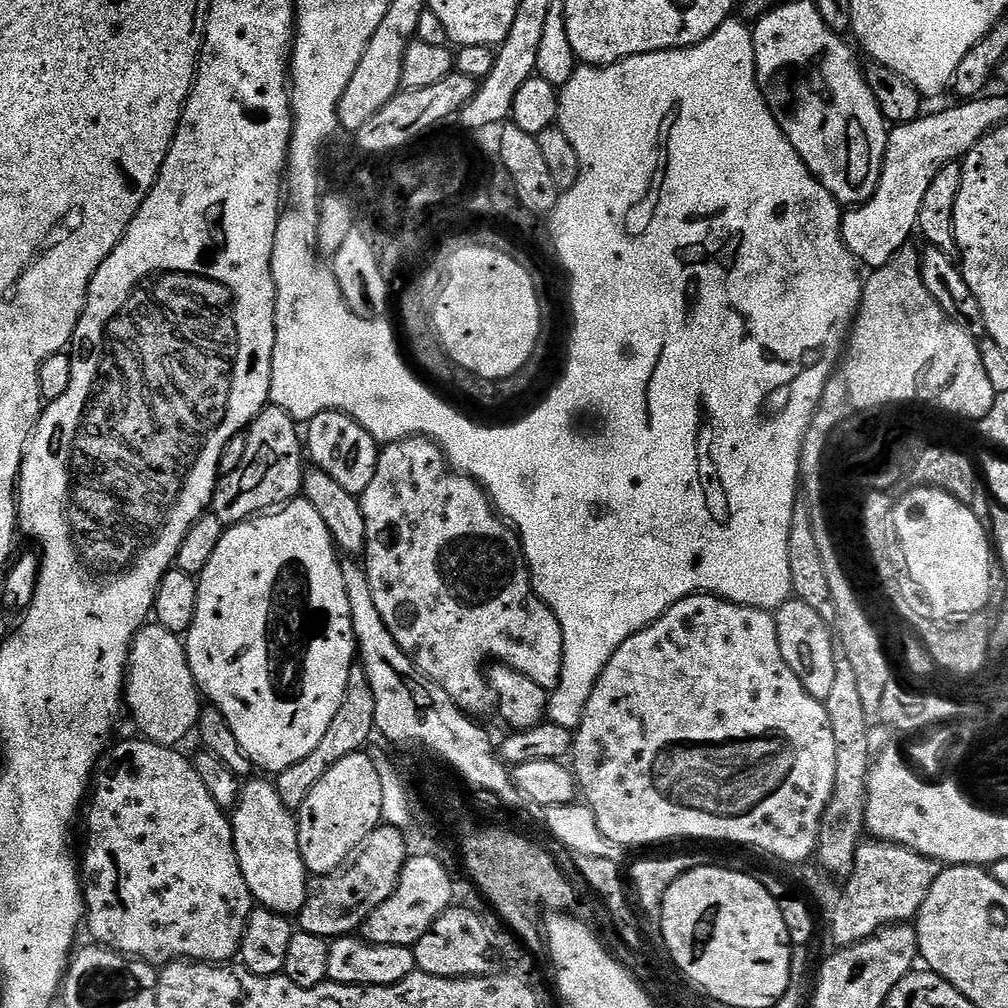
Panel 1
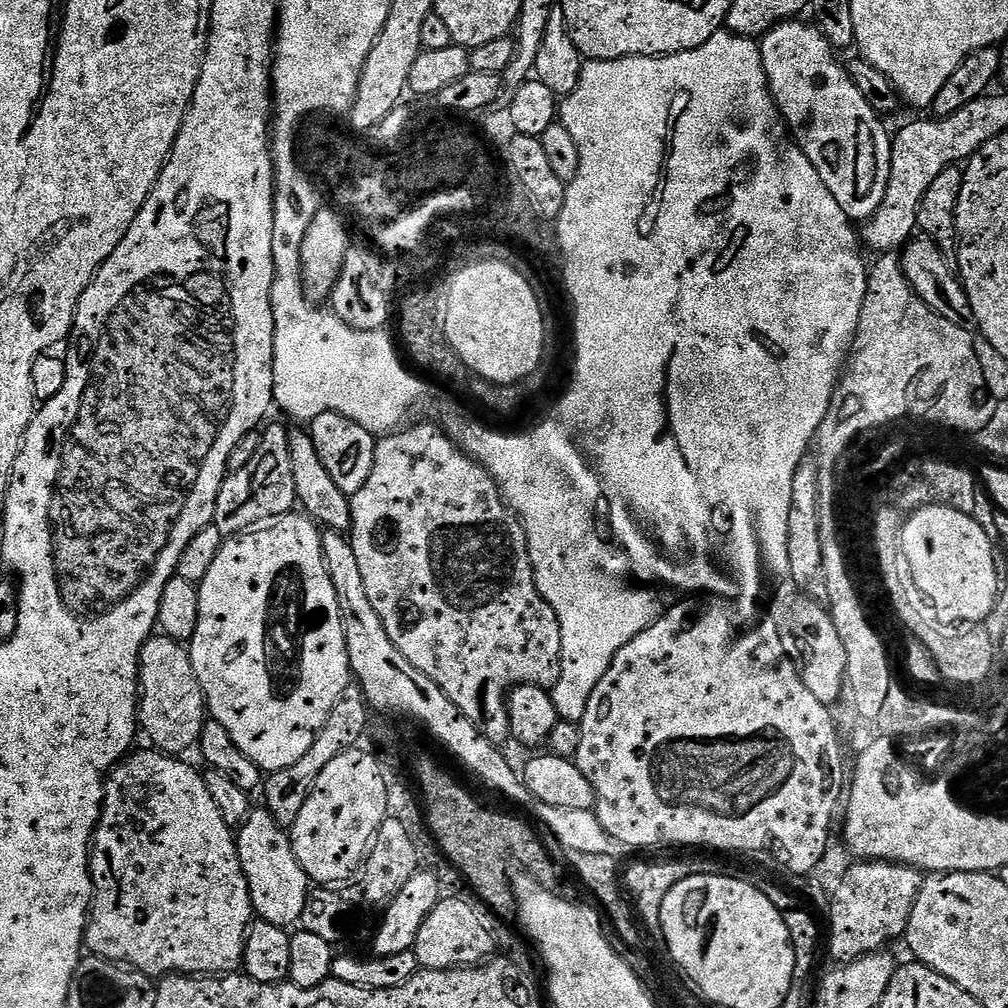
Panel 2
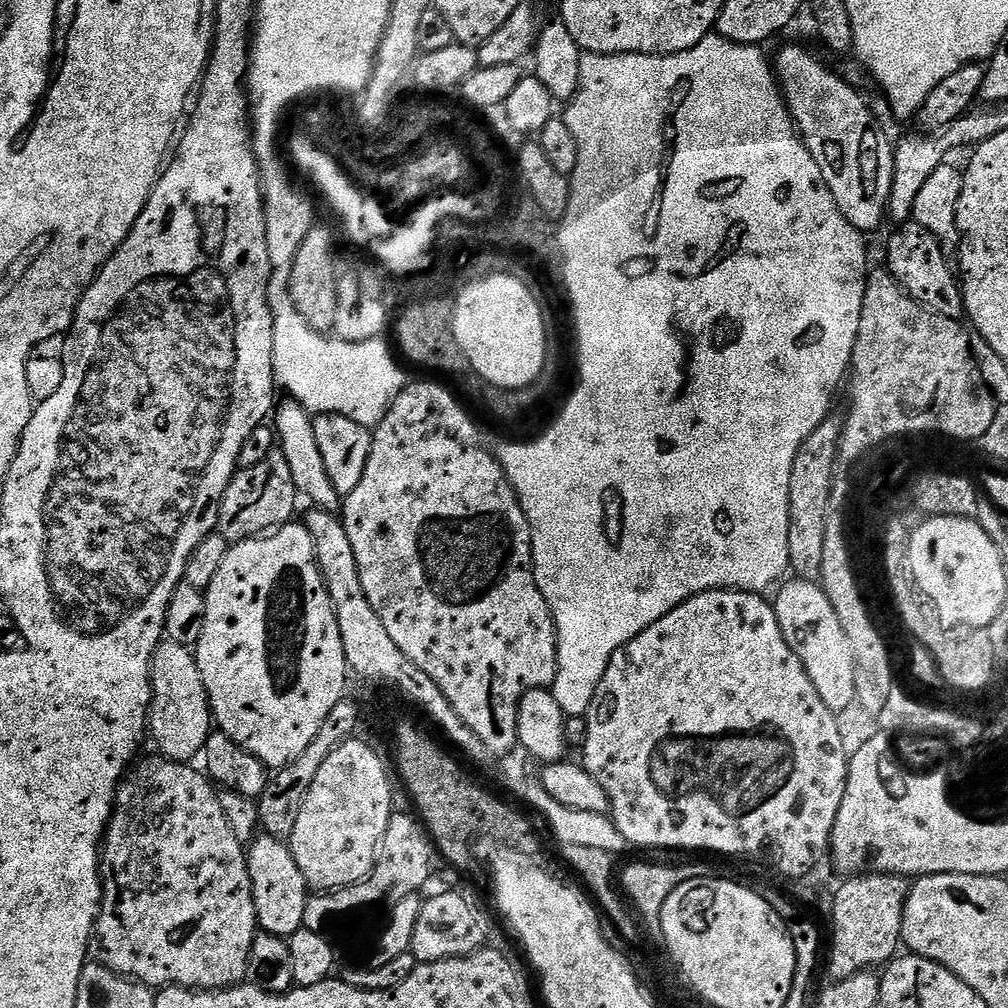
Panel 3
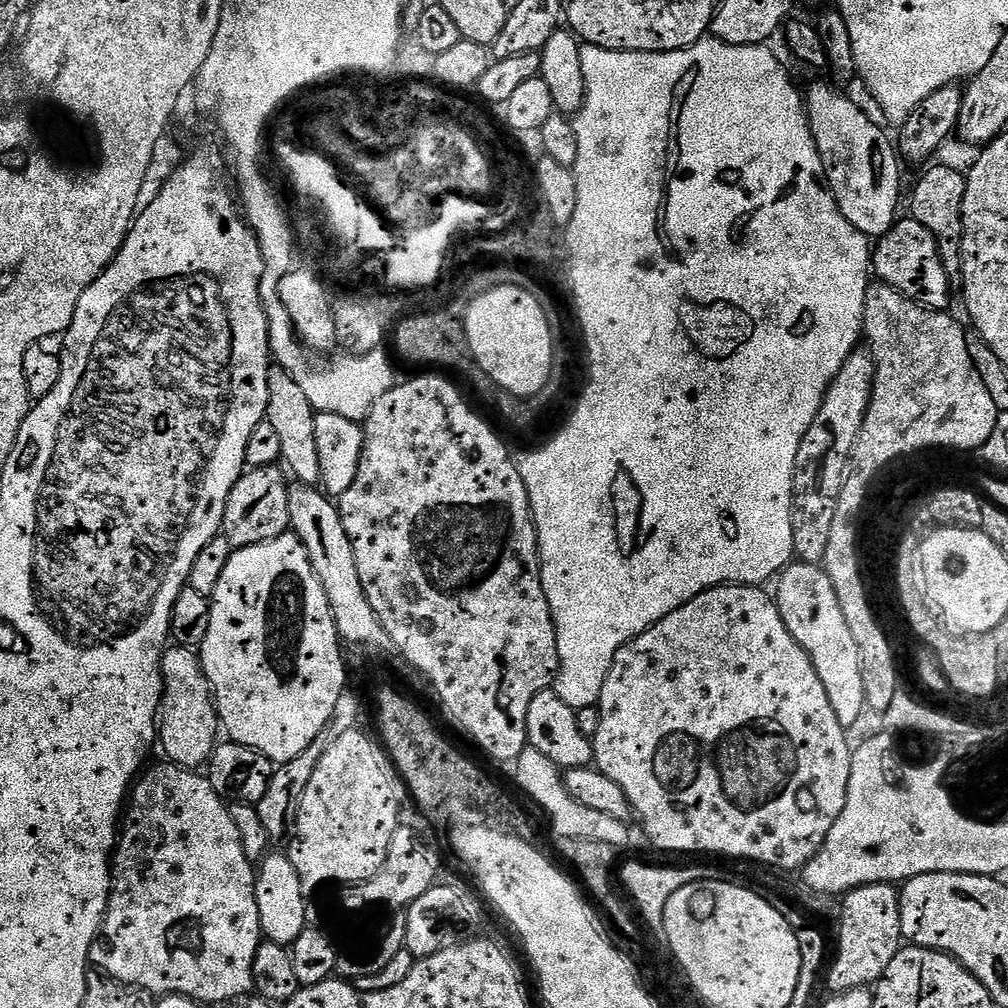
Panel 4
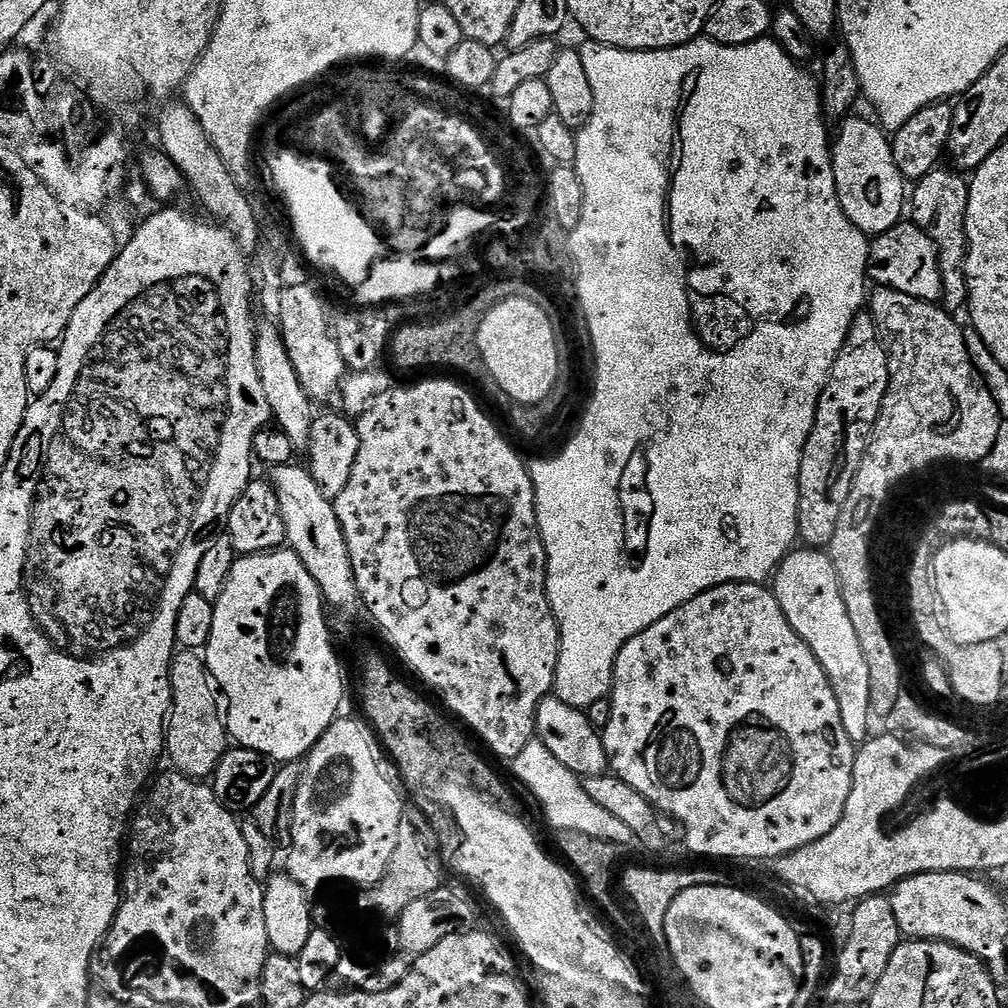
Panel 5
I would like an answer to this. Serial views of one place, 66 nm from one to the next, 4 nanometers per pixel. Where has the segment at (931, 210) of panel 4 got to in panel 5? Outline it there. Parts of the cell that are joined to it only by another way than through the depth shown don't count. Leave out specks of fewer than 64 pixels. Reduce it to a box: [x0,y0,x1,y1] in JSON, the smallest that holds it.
[910,166,969,314]

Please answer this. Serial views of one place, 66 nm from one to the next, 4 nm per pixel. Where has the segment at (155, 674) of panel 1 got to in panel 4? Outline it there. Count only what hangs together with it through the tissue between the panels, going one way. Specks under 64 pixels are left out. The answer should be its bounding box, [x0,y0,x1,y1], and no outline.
[158,646,222,770]

